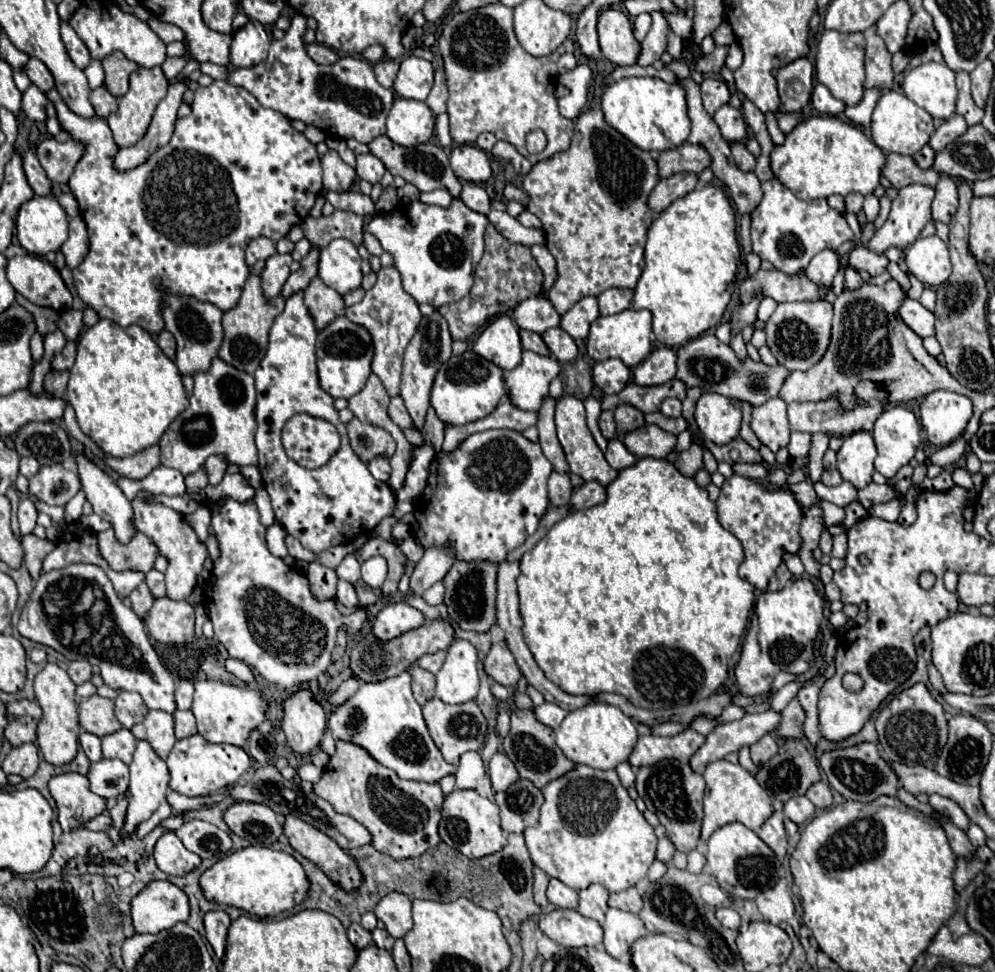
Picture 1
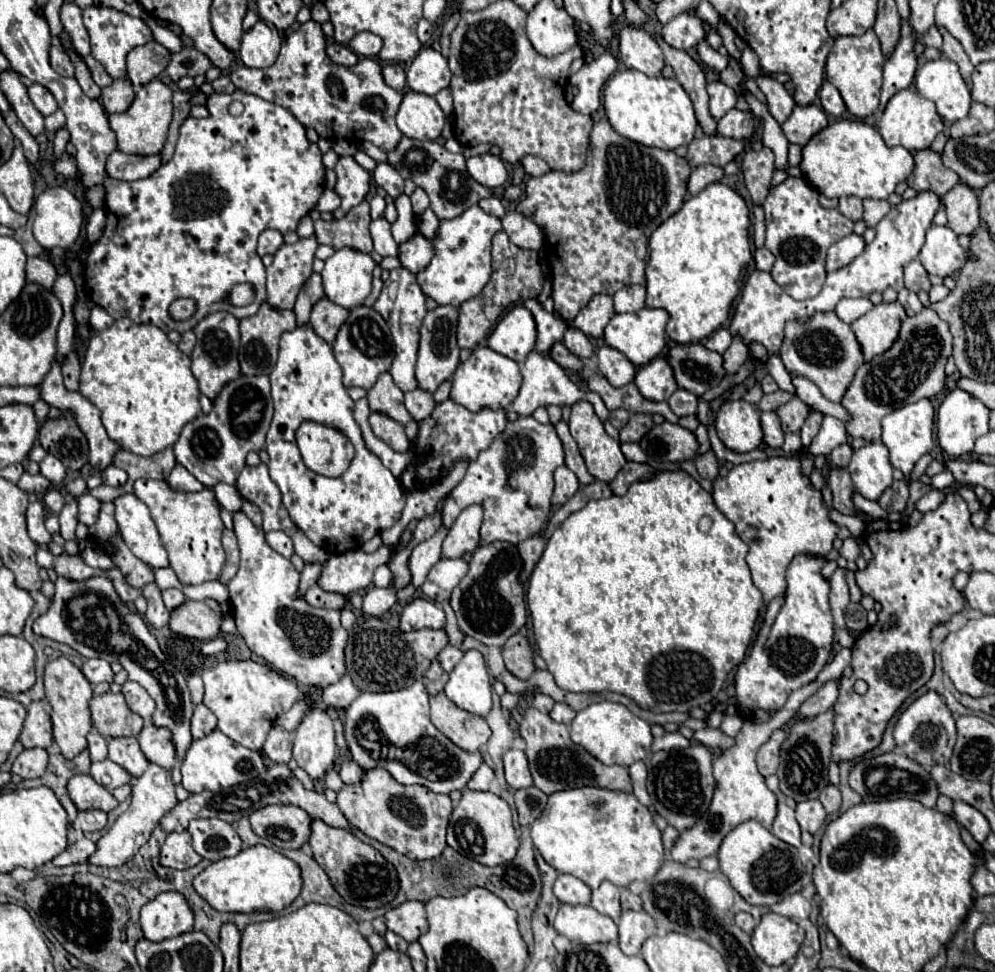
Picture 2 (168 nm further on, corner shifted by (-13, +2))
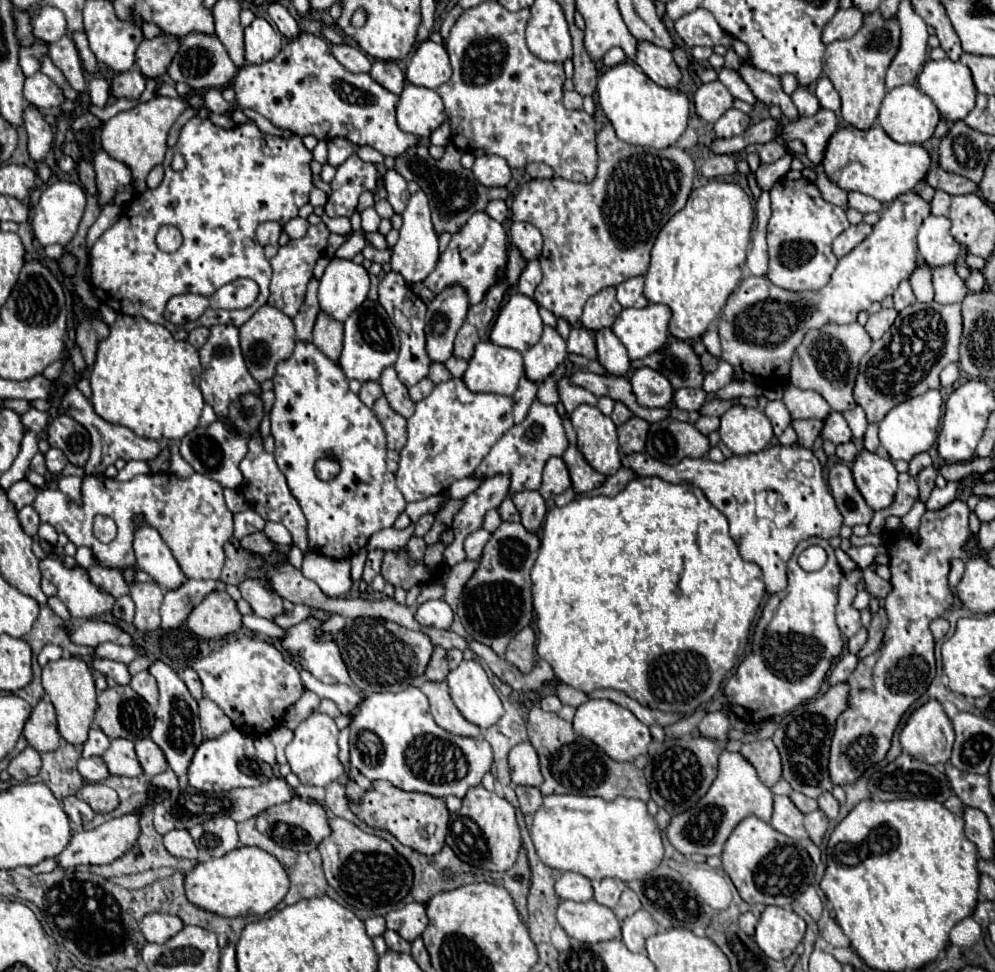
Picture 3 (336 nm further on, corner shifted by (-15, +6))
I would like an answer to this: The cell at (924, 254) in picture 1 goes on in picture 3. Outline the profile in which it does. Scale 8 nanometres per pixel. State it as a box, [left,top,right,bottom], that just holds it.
[919,215,961,267]

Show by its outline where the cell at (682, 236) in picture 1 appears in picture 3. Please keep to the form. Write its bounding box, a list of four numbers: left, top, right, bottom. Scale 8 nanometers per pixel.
[645,181,753,341]

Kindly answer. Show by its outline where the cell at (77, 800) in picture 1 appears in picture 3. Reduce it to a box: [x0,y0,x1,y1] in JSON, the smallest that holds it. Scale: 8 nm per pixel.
[79,783,119,813]

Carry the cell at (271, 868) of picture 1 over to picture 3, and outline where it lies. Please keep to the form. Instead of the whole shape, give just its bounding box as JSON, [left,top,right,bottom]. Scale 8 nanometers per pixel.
[185,847,289,917]

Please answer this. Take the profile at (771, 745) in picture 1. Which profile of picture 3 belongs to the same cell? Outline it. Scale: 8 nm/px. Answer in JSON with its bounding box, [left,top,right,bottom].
[739,739,781,787]

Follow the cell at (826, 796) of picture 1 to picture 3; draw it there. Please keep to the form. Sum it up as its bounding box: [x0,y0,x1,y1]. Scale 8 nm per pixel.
[817,793,839,819]

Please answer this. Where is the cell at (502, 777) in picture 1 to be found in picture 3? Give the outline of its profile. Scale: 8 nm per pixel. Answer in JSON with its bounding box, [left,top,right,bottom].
[509,743,543,787]

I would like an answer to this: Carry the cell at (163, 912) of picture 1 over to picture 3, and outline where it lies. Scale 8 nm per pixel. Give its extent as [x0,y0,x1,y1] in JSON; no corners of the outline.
[139,913,185,943]

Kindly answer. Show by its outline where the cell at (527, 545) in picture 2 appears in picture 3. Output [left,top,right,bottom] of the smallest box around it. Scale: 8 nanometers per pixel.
[513,491,547,533]

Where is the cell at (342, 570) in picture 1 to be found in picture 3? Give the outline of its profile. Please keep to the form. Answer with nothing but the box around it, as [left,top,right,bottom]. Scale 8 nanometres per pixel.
[301,553,353,597]

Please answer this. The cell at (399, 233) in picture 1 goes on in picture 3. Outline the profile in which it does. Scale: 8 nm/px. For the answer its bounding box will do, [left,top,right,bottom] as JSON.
[423,211,507,303]

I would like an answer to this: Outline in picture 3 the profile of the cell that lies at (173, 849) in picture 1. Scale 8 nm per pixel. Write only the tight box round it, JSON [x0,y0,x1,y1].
[165,829,197,859]

